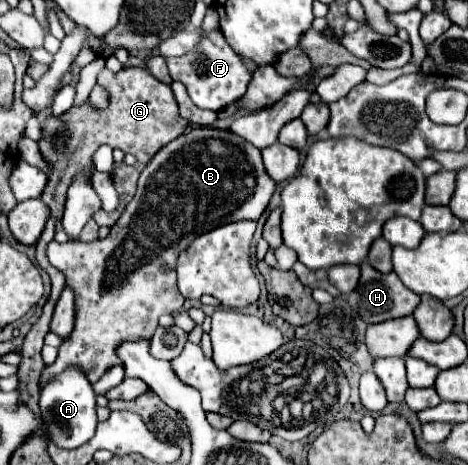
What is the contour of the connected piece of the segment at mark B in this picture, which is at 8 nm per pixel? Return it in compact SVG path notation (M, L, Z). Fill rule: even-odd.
M200 127L180 135L178 139L162 147L142 169L134 199L128 203L106 239L96 239L92 243L52 241L48 245L48 259L66 275L66 285L72 287L78 297L78 309L74 331L60 345L56 363L44 369L42 385L72 363L84 369L90 383L96 383L110 367L118 363L122 365L116 349L124 341L140 341L142 337L150 339L158 327L158 317L162 313L176 313L182 307L184 297L176 287L178 253L182 253L182 249L186 249L186 245L190 245L194 237L218 225L242 219L256 221L268 207L274 189L276 183L270 181L268 173L264 171L260 149L246 143L244 139L234 139L234 133L220 133L218 129ZM209 138L220 141L220 145L204 145L204 139L210 141Z

